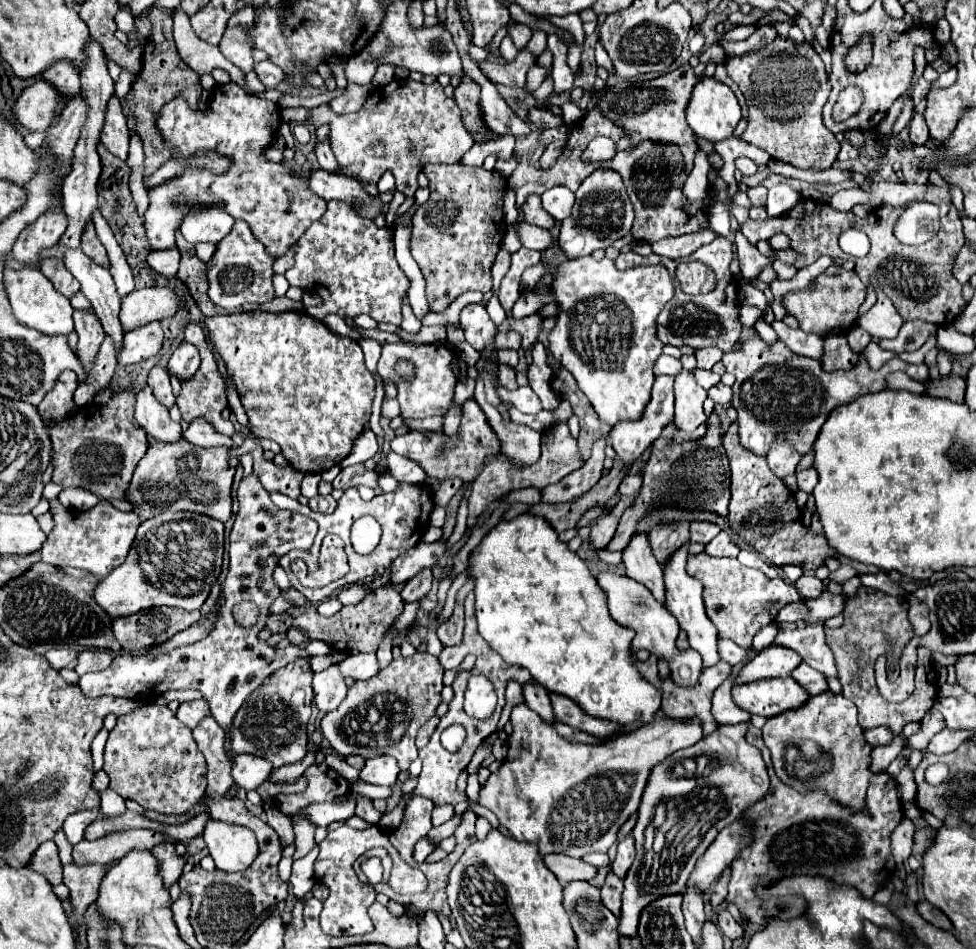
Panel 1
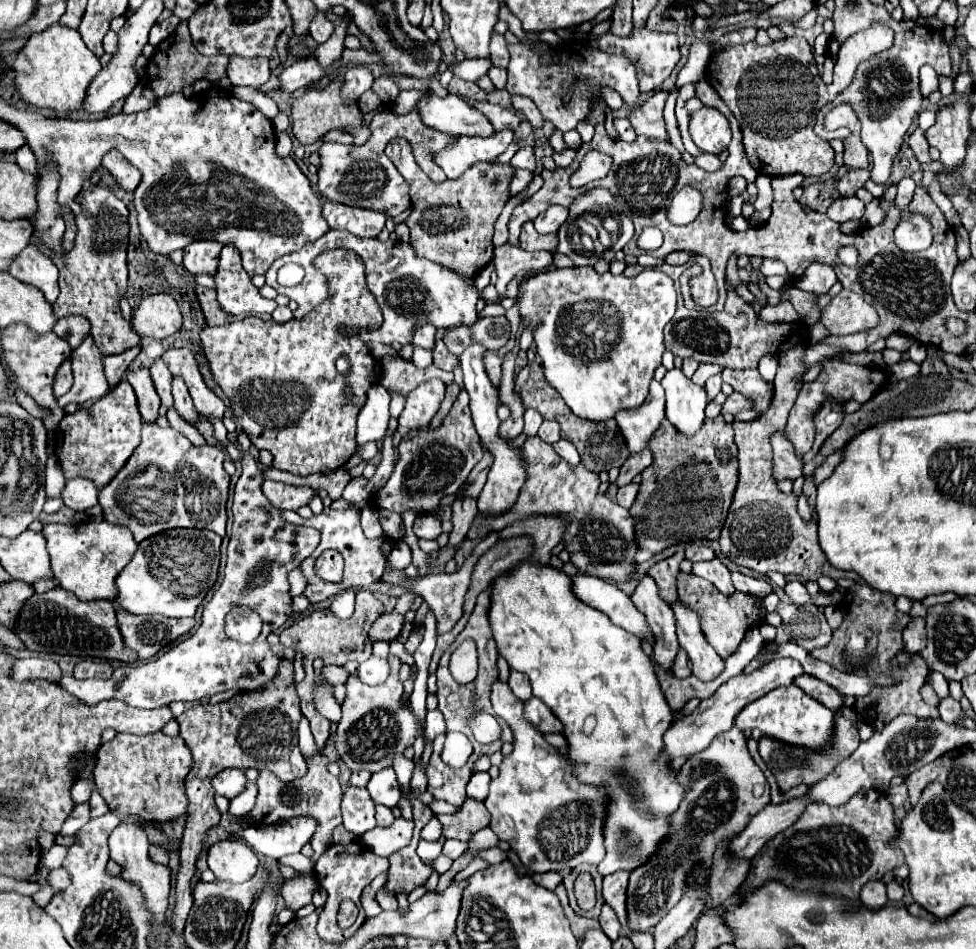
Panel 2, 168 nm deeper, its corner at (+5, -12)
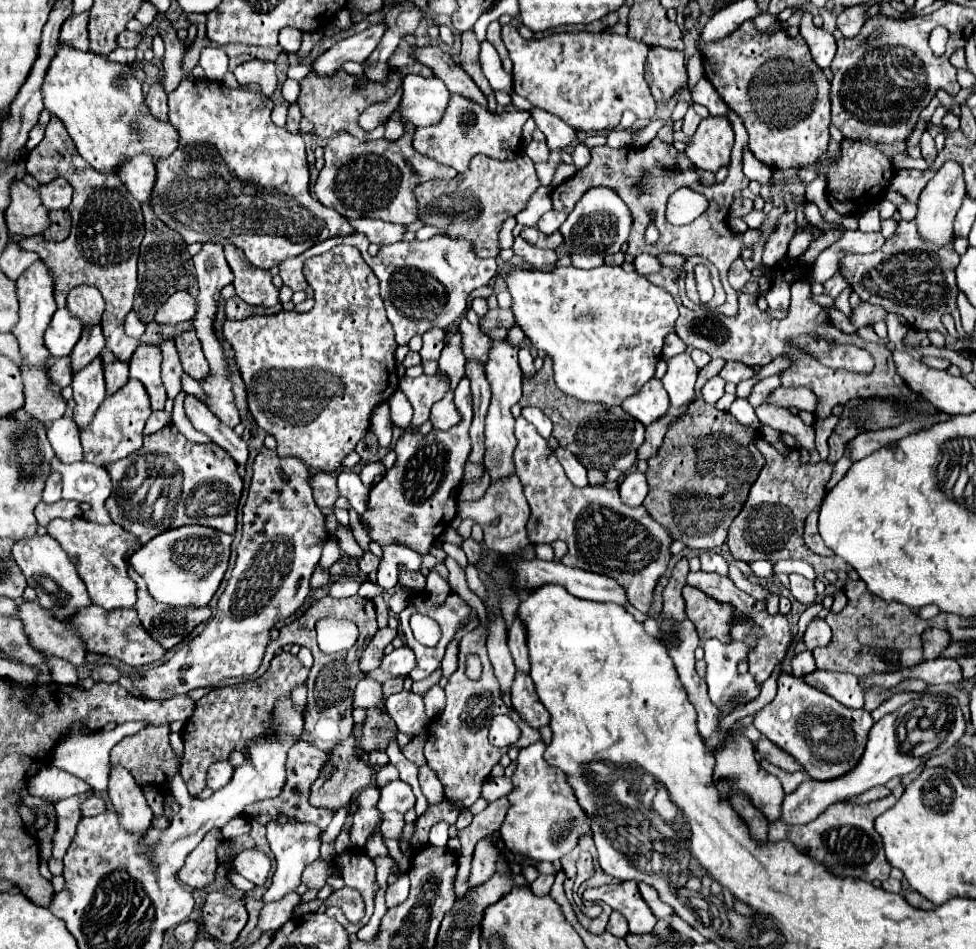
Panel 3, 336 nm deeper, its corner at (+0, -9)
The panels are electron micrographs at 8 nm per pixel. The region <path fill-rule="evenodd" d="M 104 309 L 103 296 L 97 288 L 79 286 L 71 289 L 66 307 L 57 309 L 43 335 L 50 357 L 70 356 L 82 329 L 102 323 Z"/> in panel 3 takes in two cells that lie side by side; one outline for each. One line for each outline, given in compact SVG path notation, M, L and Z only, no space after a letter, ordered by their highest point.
M79 286L69 292L66 308L73 317L81 321L82 329L86 329L94 323L102 323L105 303L97 288Z
M68 308L57 309L43 335L50 357L70 356L81 333L81 321L73 317Z

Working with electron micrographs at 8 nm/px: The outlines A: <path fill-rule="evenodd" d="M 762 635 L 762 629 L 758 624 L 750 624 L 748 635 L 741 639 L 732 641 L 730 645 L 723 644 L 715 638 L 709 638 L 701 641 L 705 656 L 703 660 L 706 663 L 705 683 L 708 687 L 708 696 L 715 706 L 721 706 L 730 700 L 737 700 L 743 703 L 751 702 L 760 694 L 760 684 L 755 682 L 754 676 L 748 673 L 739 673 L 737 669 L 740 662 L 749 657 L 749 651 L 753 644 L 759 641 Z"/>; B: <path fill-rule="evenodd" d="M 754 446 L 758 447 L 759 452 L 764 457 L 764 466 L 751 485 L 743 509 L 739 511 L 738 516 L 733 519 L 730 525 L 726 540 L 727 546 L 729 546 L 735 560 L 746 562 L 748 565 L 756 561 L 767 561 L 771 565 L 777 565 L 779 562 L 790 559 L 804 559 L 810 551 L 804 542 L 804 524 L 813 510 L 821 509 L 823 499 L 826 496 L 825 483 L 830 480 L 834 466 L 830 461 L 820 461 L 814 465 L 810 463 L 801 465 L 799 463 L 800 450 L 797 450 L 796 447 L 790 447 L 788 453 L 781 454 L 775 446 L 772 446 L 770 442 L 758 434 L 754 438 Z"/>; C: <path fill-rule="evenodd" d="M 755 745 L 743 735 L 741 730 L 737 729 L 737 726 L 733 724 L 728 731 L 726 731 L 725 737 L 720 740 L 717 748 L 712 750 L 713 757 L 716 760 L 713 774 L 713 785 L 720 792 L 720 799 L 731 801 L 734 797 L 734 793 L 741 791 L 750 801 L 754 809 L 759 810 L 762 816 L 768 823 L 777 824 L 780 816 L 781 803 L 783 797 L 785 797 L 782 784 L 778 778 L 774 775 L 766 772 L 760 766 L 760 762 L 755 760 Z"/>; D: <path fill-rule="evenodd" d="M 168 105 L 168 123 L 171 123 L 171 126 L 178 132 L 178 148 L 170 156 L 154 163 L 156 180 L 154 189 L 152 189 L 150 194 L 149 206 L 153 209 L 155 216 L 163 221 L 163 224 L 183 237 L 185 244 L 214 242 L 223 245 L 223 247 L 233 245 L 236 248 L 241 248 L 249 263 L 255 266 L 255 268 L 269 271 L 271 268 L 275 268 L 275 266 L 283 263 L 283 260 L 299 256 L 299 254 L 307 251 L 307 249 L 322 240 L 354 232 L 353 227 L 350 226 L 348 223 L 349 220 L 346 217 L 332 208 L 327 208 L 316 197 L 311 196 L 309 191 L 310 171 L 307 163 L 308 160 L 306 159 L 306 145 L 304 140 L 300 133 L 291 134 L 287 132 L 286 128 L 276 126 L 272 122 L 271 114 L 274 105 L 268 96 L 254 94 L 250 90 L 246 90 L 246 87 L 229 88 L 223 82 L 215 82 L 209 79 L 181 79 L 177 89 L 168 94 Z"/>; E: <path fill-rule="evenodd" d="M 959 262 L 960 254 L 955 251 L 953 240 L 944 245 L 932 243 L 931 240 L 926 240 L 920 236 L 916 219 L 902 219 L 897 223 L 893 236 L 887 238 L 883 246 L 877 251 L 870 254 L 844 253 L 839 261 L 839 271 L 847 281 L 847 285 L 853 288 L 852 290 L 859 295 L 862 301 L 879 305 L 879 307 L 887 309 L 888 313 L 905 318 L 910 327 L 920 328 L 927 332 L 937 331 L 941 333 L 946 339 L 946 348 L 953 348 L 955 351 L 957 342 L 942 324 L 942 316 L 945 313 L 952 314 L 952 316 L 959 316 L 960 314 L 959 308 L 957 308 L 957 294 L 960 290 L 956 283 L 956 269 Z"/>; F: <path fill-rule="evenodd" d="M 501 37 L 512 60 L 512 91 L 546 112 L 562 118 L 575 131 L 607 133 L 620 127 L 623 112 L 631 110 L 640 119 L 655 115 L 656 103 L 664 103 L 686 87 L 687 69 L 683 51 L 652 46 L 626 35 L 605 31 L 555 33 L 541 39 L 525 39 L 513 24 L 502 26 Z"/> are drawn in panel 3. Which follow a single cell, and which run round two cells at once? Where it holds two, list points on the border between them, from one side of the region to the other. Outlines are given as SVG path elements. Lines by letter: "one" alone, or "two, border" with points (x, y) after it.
A: one
B: one
C: one
D: one
E: one
F: two, border (650, 45), (643, 68), (645, 81), (655, 103)

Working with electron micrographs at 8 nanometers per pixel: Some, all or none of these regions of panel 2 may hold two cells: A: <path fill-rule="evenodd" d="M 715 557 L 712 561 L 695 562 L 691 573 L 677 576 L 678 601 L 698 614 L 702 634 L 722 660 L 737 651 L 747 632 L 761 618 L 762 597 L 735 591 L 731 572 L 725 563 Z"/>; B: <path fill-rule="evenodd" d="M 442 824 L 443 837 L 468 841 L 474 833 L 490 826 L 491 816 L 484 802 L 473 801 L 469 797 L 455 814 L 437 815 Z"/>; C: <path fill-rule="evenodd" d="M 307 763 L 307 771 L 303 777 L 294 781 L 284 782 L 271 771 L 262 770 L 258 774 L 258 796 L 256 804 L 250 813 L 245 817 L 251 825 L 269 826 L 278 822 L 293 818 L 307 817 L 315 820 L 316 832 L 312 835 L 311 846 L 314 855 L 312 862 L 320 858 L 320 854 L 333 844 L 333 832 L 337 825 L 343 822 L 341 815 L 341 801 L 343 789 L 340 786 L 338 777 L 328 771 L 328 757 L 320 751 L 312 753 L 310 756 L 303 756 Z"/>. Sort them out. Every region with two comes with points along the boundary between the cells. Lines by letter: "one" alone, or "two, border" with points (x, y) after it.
A: two, border (690, 573), (705, 578), (717, 590), (726, 595), (735, 592)
B: one
C: one

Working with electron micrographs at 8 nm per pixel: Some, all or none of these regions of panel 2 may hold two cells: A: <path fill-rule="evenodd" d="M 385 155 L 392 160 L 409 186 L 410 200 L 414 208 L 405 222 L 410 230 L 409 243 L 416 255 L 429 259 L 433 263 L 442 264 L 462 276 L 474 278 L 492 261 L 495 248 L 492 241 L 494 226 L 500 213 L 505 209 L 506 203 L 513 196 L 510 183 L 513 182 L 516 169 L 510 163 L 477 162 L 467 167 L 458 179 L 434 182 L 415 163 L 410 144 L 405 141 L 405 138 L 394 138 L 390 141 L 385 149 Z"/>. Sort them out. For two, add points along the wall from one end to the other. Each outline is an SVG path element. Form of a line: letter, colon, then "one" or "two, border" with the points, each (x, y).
A: one

